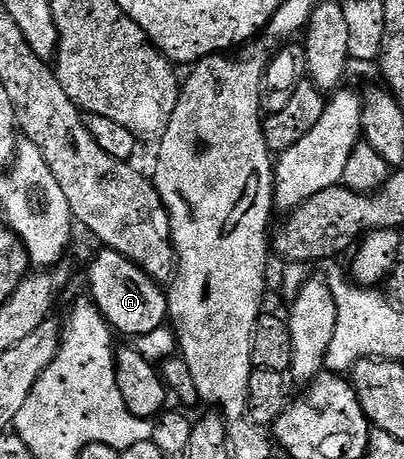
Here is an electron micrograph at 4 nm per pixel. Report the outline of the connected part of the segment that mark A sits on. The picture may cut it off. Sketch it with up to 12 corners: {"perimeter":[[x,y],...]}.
{"perimeter":[[99,250],[90,295],[119,336],[167,326],[163,284]]}

